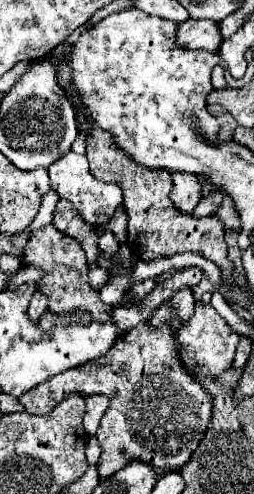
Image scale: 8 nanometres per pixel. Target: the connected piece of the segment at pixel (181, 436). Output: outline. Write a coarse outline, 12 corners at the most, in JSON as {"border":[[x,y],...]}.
{"border":[[171,322],[135,326],[105,356],[19,402],[49,414],[105,394],[101,478],[131,460],[179,470],[213,398],[177,358]]}

